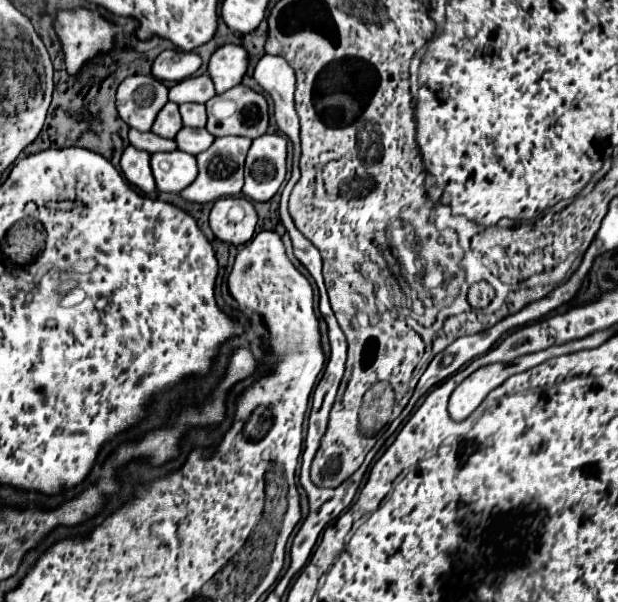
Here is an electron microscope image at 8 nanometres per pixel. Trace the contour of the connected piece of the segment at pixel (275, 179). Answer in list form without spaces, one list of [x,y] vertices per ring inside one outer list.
[[[261,135],[245,159],[243,195],[251,201],[269,201],[281,187],[287,173],[287,139],[281,135]]]

